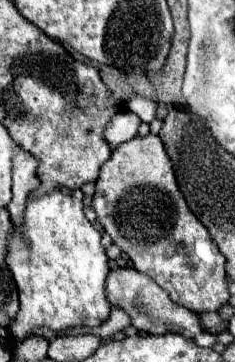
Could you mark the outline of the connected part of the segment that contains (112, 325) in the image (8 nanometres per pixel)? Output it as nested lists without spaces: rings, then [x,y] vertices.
[[[113,307],[111,309],[111,317],[103,323],[103,325],[99,325],[99,327],[88,328],[88,327],[75,327],[73,329],[68,329],[64,332],[65,335],[79,335],[83,333],[93,333],[93,335],[97,335],[99,339],[103,339],[103,341],[109,341],[115,333],[119,333],[119,331],[123,331],[125,327],[129,327],[131,325],[131,319],[129,319],[129,315],[123,311],[123,309],[117,309],[117,307]]]

